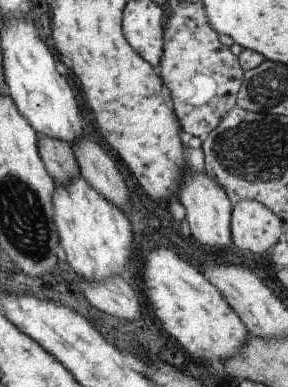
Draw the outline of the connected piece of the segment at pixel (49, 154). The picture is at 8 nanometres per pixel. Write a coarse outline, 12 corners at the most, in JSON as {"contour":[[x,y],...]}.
{"contour":[[43,135],[41,160],[56,185],[81,174],[74,148]]}

